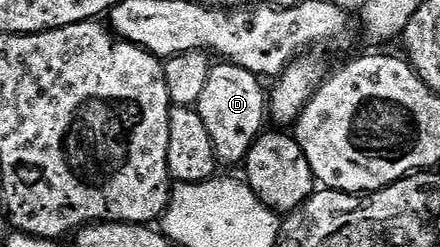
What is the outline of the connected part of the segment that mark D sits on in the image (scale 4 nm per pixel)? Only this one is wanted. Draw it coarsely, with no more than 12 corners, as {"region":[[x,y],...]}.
{"region":[[216,63],[197,111],[215,155],[242,165],[269,96],[236,64]]}

